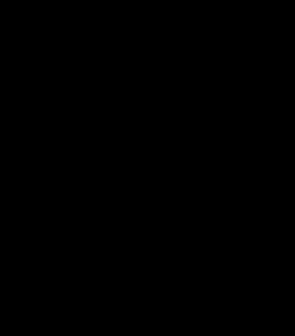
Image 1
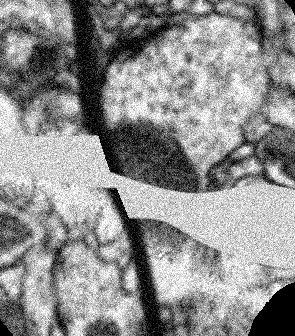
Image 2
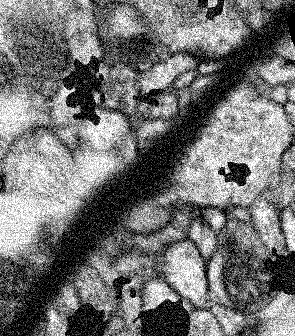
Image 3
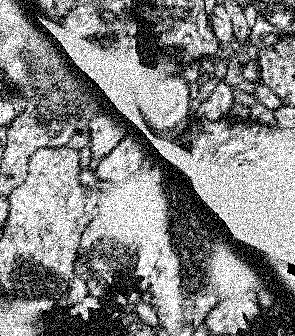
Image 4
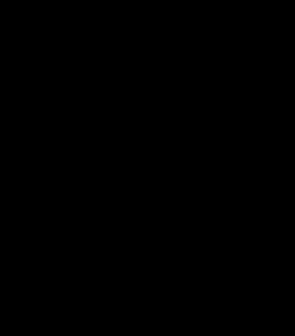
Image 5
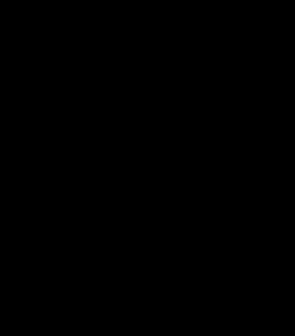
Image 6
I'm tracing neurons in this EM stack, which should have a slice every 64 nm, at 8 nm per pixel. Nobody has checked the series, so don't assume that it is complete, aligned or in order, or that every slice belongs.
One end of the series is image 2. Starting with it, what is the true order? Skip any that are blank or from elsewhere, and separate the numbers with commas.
2, 3, 4

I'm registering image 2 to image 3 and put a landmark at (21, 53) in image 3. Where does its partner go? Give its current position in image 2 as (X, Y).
(1, 195)

